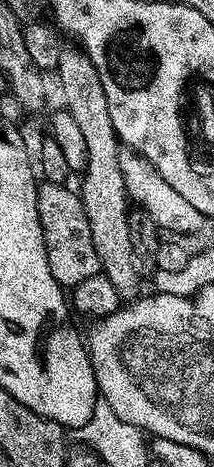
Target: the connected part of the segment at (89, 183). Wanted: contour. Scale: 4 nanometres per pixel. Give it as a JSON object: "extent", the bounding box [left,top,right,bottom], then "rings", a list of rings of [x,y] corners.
{"extent":[57,45,141,301],"rings":[[[69,45],[63,47],[57,68],[58,75],[63,82],[62,106],[71,114],[73,121],[77,121],[89,149],[89,161],[81,173],[81,198],[85,205],[85,217],[89,217],[89,233],[93,233],[93,249],[97,249],[99,270],[109,277],[109,281],[113,281],[113,289],[117,289],[120,300],[134,301],[141,295],[139,262],[133,253],[133,241],[127,220],[129,196],[119,161],[121,144],[109,117],[109,101],[105,101],[101,77],[97,77],[97,69],[89,56],[78,46]]]}

